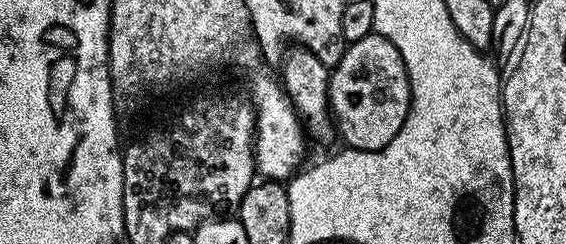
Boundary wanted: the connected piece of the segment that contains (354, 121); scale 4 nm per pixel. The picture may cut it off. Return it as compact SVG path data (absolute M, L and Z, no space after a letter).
M376 34L352 41L346 47L343 58L332 65L329 73L329 107L336 131L346 140L350 149L358 152L374 152L403 126L409 113L411 86L407 78L407 66L391 46L387 38Z

